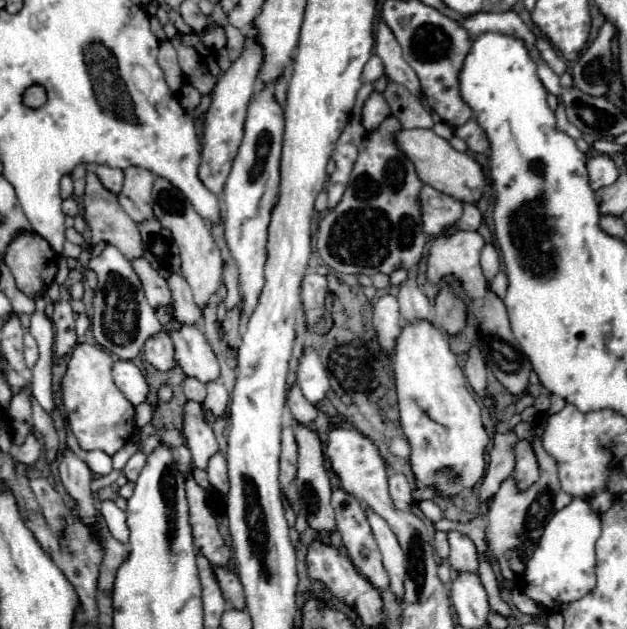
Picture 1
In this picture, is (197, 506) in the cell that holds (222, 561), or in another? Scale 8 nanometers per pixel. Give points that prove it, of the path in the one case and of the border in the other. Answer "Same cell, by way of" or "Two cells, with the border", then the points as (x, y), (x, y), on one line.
Same cell, by way of (213, 557), (208, 546)

